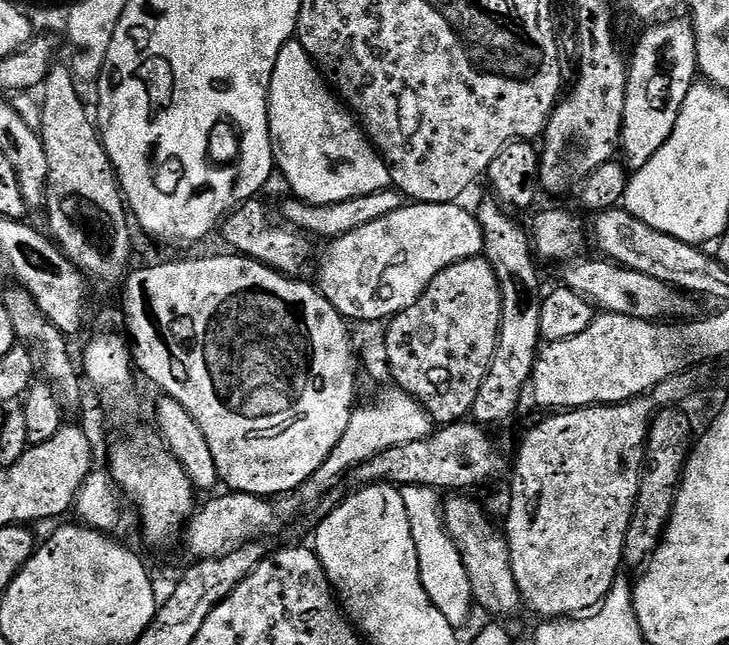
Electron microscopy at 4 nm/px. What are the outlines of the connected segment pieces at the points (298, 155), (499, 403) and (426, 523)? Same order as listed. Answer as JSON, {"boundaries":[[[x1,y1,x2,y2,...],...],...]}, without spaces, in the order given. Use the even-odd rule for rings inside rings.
{"boundaries":[[[293,38,282,46,268,87,268,129,272,135,272,154,275,167,292,187,291,195,307,204,346,202,362,195,374,194,389,187,392,179,386,162,376,151,368,133,358,123,357,117,338,99,319,68,306,54,300,41]],[[496,198,482,201,480,209,476,208,474,213,477,222,481,224,483,255,494,270,500,287,502,314,494,358,478,390,478,398,474,398,470,416,481,426,493,426,506,423,515,414,520,404,520,395,523,392,525,395,529,387,536,365,536,354,542,344,540,331,544,296,540,292,540,272,536,269,538,260,530,251,530,236,526,228,512,220,513,213]],[[405,484,402,488,405,498,406,513,409,515,410,530,413,532,414,545,417,546,418,566,421,572,422,586,429,595,430,602,443,609,444,576,458,576,448,584,448,600,452,604,473,603,472,587,466,576,466,566,460,551,444,525,441,493,435,488,428,488,425,484]]]}

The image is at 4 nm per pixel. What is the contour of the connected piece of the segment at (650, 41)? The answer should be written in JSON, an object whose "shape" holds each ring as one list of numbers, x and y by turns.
{"shape":[[664,18,645,27,648,29,637,44,636,53,630,56,620,148,622,156,624,152,628,159,627,167,632,170,646,166,646,162,650,162,650,158,654,158,654,154,666,146,666,138,674,134,678,114,682,114,686,94,690,94,692,85,698,80,696,30,692,27,691,19,672,19,676,18]]}

